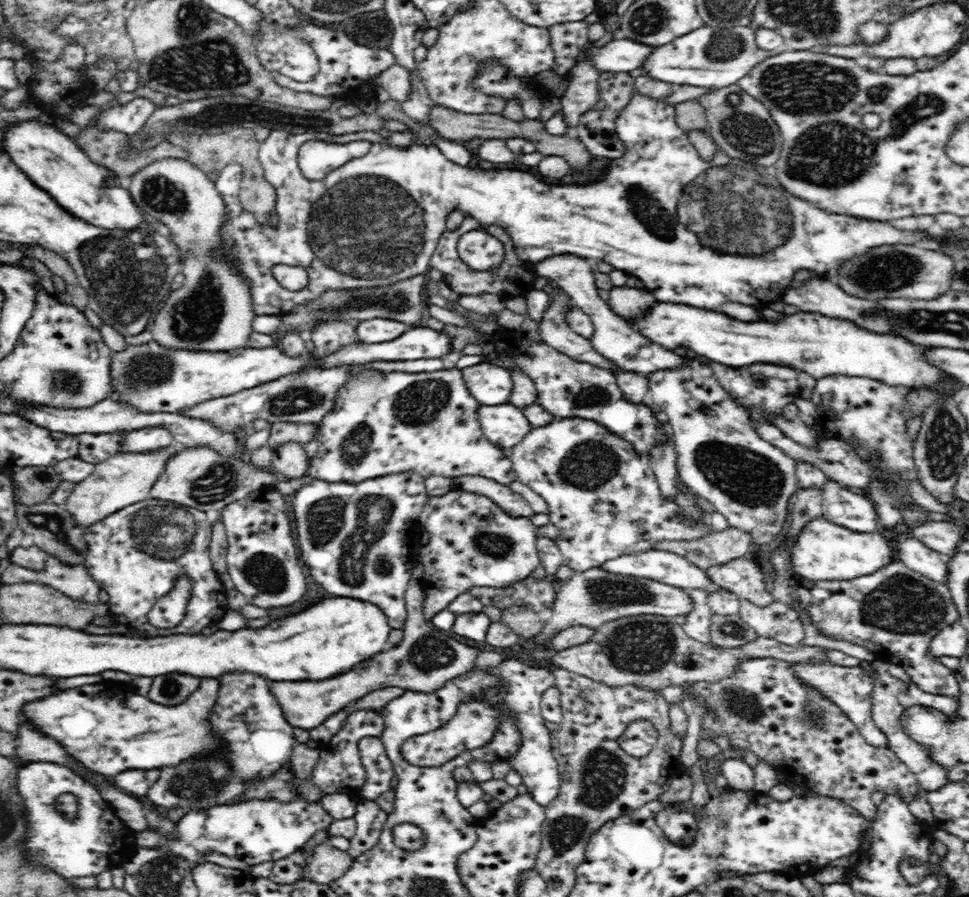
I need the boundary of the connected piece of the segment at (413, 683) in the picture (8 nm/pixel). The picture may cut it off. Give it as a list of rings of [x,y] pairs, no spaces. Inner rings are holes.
[[[418,562],[411,570],[411,578],[405,592],[407,619],[404,625],[402,643],[395,648],[388,648],[374,655],[365,662],[365,667],[358,672],[348,672],[330,678],[330,680],[312,680],[312,682],[271,681],[270,691],[282,707],[286,720],[296,728],[311,730],[320,726],[329,716],[354,703],[362,696],[386,688],[398,687],[407,693],[435,696],[450,680],[470,672],[475,667],[482,650],[447,636],[444,630],[430,626],[422,614],[424,591],[422,578],[424,567]]]

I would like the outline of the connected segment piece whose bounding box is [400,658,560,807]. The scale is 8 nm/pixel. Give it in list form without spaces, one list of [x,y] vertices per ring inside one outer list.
[[[513,658],[502,660],[498,666],[490,668],[488,673],[496,675],[496,685],[481,691],[474,698],[462,700],[456,708],[456,714],[438,730],[404,740],[400,746],[400,755],[410,765],[435,767],[466,750],[482,750],[493,739],[501,720],[514,717],[514,725],[520,731],[520,746],[506,762],[520,775],[521,782],[528,790],[527,794],[545,807],[556,798],[560,788],[560,771],[552,752],[550,732],[544,725],[540,700],[542,694],[555,685],[554,675],[550,670],[531,667]]]

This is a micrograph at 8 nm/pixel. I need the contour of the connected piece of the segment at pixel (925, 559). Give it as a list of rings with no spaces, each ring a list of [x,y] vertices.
[[[899,530],[906,532],[906,534],[898,534],[898,538],[896,538],[897,560],[927,579],[946,585],[949,575],[948,555],[931,550],[920,540],[910,536],[908,530]]]

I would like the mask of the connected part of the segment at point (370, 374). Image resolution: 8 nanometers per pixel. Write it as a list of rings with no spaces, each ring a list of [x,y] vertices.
[[[454,367],[444,370],[436,370],[436,372],[419,372],[419,373],[406,373],[406,372],[391,372],[382,375],[376,371],[363,370],[359,373],[354,373],[349,381],[342,385],[337,394],[338,400],[334,405],[334,410],[328,412],[324,416],[324,420],[318,423],[318,436],[314,438],[314,442],[303,446],[304,451],[309,456],[310,468],[308,468],[308,475],[330,484],[336,482],[350,482],[356,484],[358,480],[370,480],[374,476],[390,476],[390,474],[402,474],[404,472],[414,472],[424,479],[429,477],[441,476],[450,479],[459,478],[460,476],[484,476],[491,481],[511,486],[516,482],[516,473],[513,470],[513,462],[504,455],[502,449],[488,441],[482,433],[480,421],[478,421],[478,410],[480,410],[480,403],[470,394],[470,391],[464,384],[463,374],[460,368]]]

